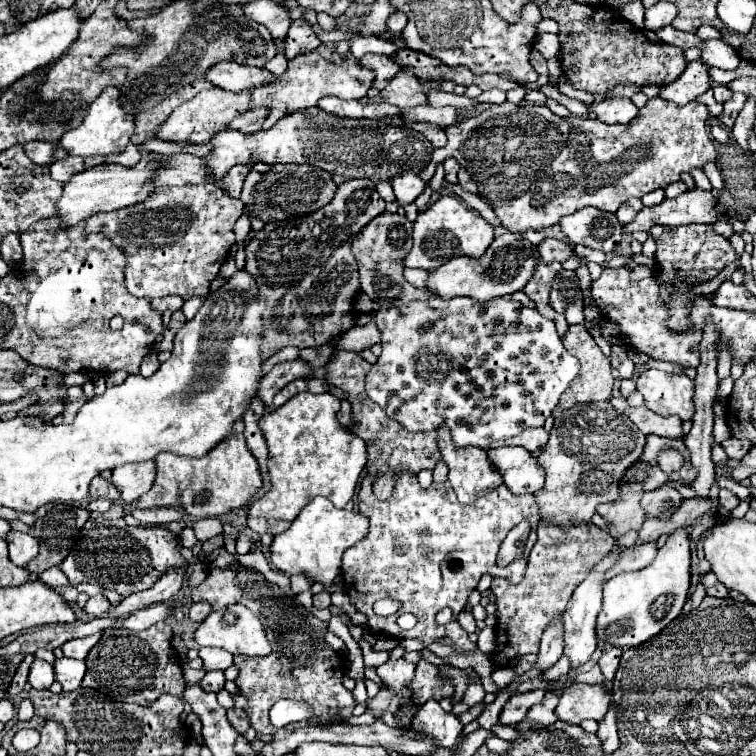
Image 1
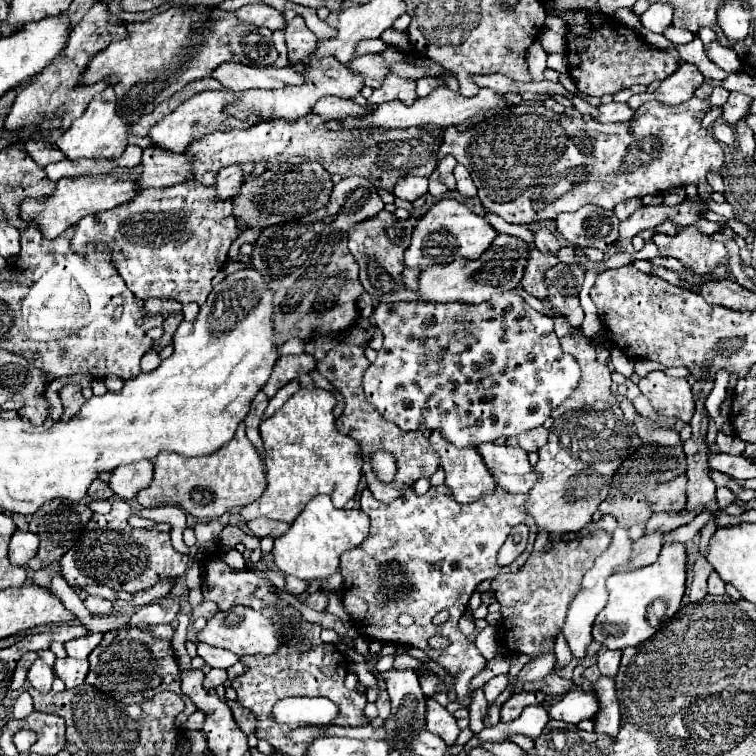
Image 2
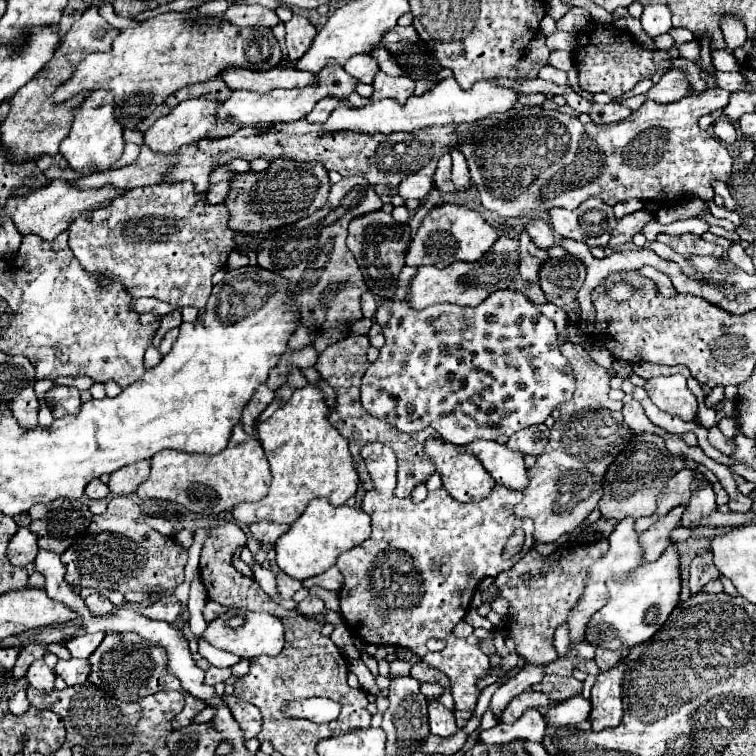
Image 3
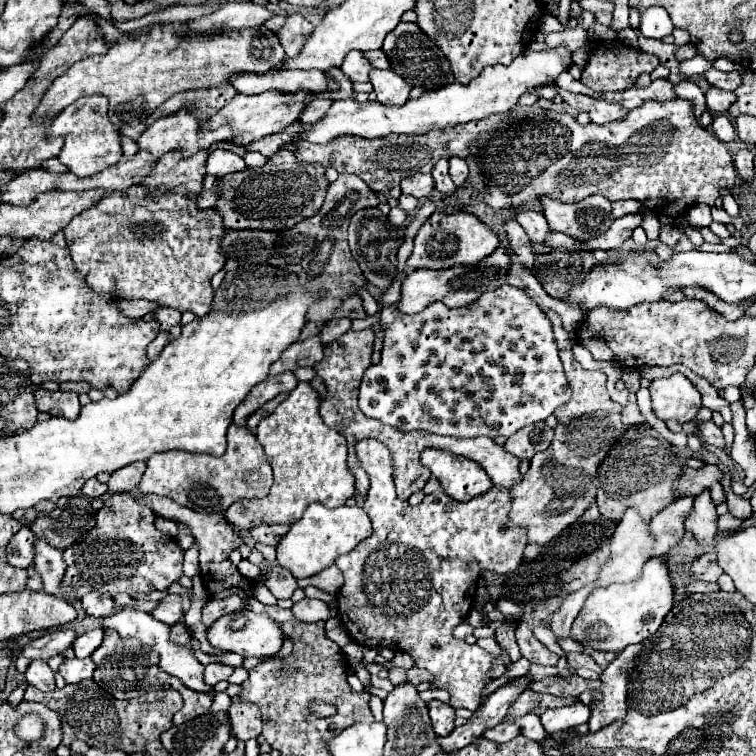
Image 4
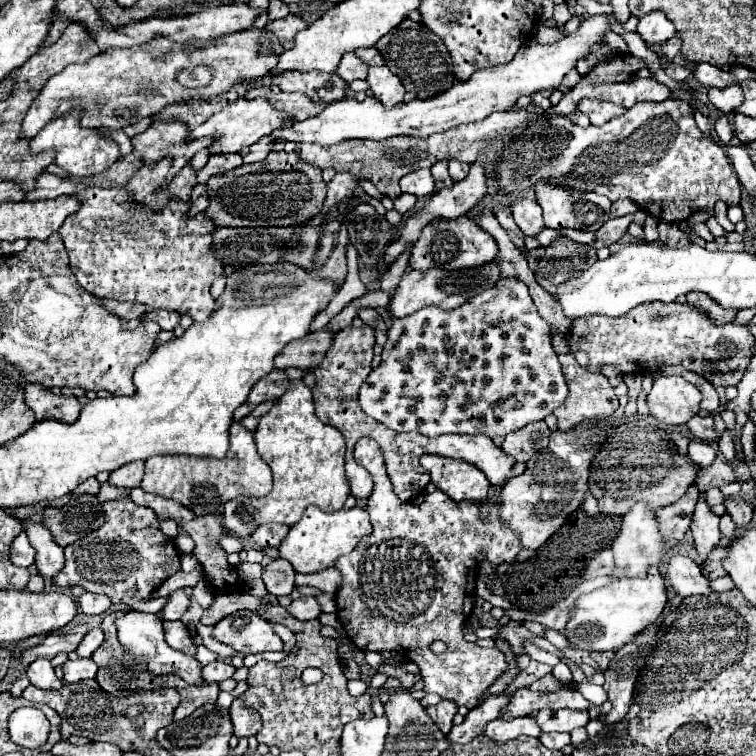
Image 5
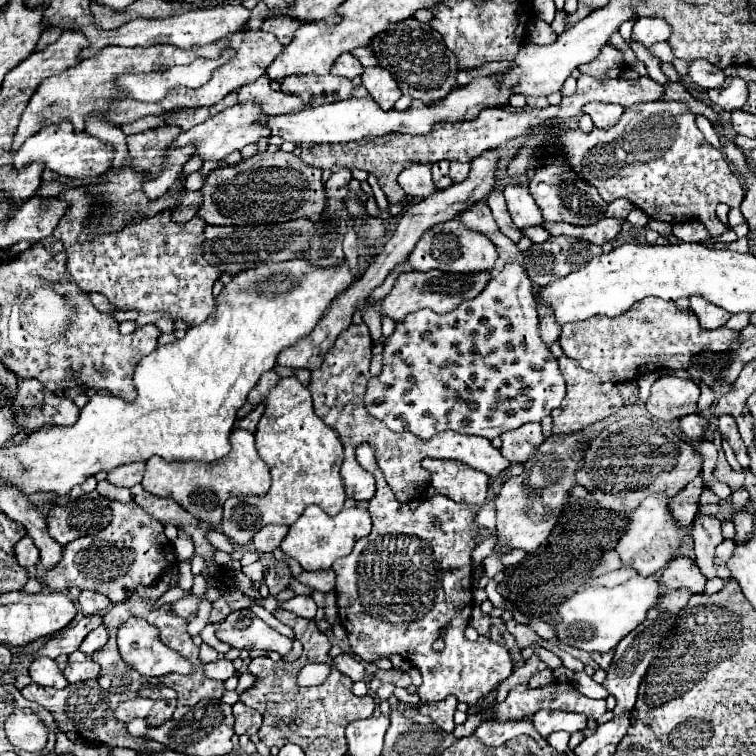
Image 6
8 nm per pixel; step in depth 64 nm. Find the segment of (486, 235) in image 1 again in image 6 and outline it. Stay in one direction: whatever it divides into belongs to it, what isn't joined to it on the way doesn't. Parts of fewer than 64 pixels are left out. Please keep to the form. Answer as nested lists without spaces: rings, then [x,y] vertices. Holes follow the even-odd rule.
[[[450,220],[444,224],[436,224],[424,232],[424,236],[418,240],[416,248],[408,256],[408,262],[414,270],[418,272],[428,272],[428,270],[442,270],[442,272],[460,272],[460,274],[470,274],[470,272],[482,272],[482,270],[492,270],[494,262],[498,258],[498,252],[486,236],[480,232],[474,232],[466,228],[458,220]]]

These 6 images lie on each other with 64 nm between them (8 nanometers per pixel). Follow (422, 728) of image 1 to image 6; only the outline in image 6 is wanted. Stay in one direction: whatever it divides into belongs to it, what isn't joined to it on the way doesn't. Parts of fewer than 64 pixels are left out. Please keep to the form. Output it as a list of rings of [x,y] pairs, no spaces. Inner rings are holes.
[[[448,696],[446,700],[442,702],[436,702],[436,704],[426,704],[426,706],[420,706],[420,712],[430,716],[444,732],[452,732],[454,730],[454,712],[456,712],[456,706],[458,706],[458,700],[454,696]]]

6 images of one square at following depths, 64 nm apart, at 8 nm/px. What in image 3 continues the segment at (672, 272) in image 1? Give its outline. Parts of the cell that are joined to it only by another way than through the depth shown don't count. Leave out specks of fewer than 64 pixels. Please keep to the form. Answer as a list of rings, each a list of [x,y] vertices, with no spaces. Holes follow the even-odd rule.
[[[660,234],[658,242],[668,244],[674,252],[682,254],[684,258],[692,258],[692,256],[712,256],[712,258],[720,258],[724,254],[722,246],[718,244],[710,244],[706,240],[702,240],[696,234],[682,234],[682,236],[670,236],[670,234]]]

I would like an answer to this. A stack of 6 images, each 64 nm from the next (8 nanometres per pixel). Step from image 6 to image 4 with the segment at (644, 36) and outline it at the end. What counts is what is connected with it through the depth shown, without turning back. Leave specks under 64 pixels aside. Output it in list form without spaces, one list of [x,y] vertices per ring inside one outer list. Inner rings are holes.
[[[654,6],[654,8],[648,8],[646,12],[642,12],[642,18],[640,18],[640,32],[648,38],[656,38],[660,40],[662,36],[668,36],[672,34],[674,30],[674,24],[668,16],[668,12],[660,6]]]

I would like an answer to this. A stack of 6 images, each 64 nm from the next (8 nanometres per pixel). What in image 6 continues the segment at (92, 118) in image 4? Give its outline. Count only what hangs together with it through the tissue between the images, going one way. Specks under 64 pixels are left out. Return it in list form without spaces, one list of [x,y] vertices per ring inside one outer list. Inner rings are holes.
[[[62,120],[58,124],[48,124],[38,134],[34,134],[30,140],[22,144],[22,148],[14,154],[14,166],[22,168],[24,164],[32,160],[46,160],[46,168],[60,176],[68,178],[92,178],[104,174],[114,160],[114,146],[108,142],[102,142],[86,132],[74,132],[74,126],[68,120]]]

